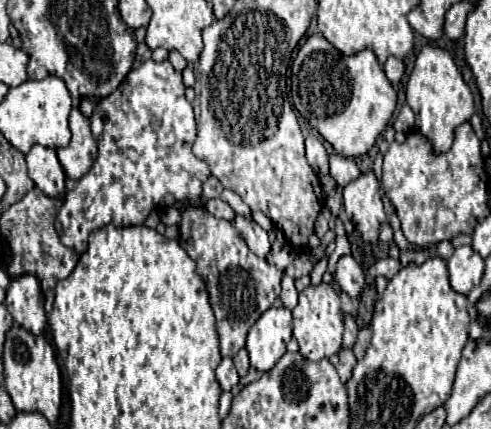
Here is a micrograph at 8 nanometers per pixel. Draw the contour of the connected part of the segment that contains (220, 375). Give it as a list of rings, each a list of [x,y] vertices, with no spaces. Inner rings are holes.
[[[222,359],[220,361],[220,365],[216,367],[216,379],[218,379],[218,383],[220,383],[220,389],[222,391],[230,391],[234,385],[238,385],[238,373],[236,373],[236,369],[234,369],[234,363],[232,363],[232,359]]]

